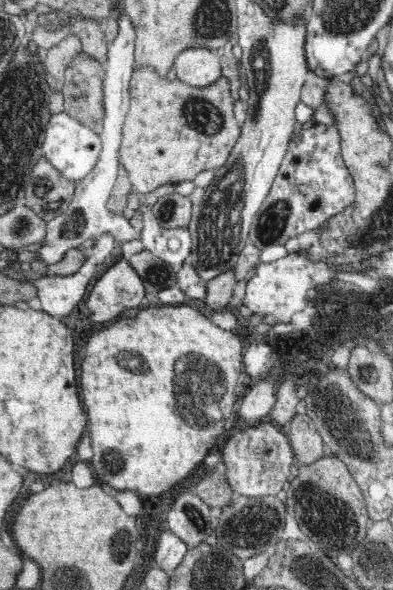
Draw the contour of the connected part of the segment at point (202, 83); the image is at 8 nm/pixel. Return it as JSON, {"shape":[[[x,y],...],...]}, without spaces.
{"shape":[[[202,47],[186,49],[175,60],[176,76],[194,88],[206,88],[222,76],[219,58],[215,51]]]}

